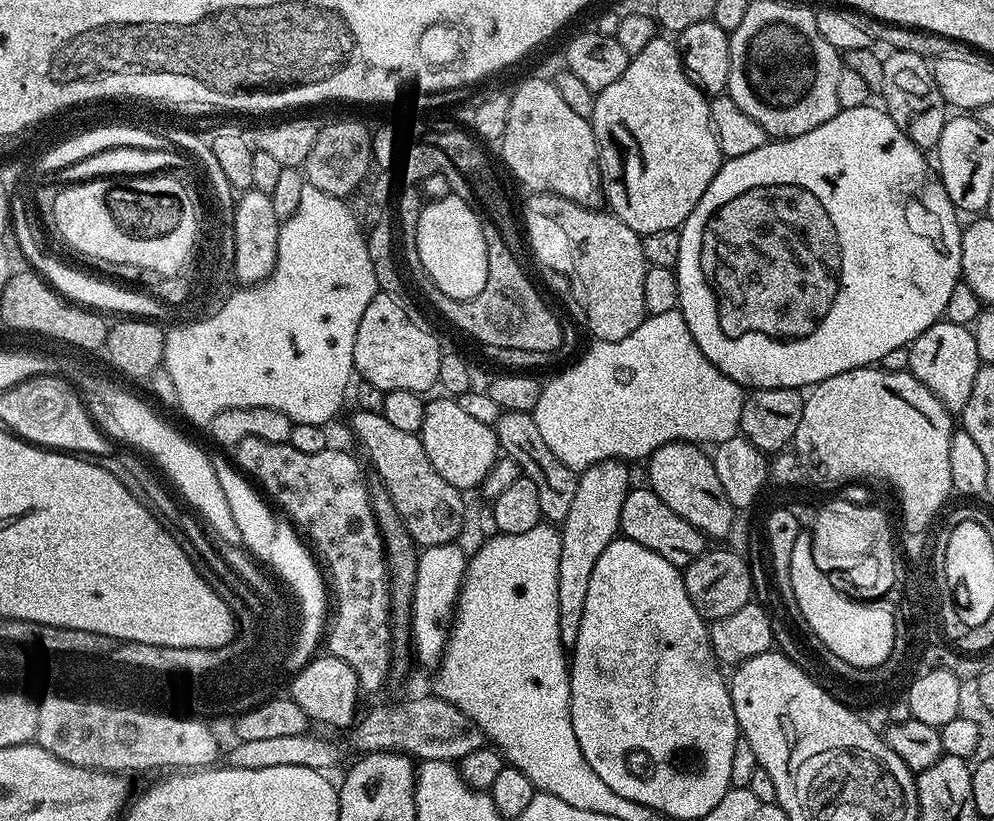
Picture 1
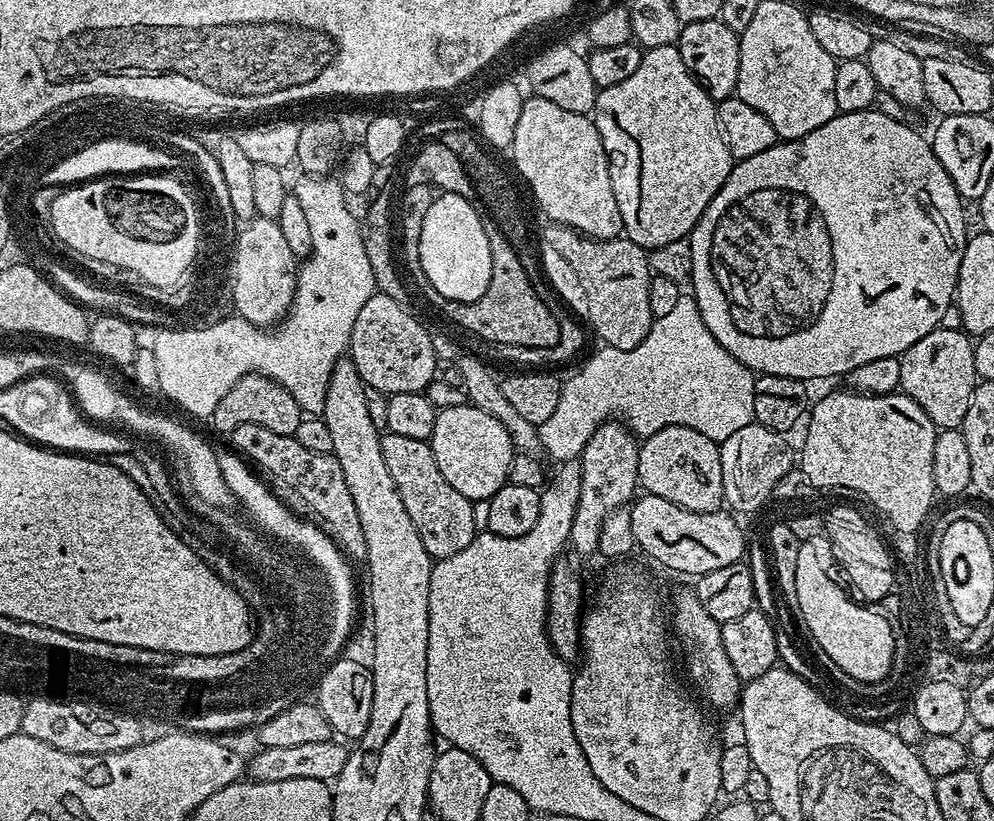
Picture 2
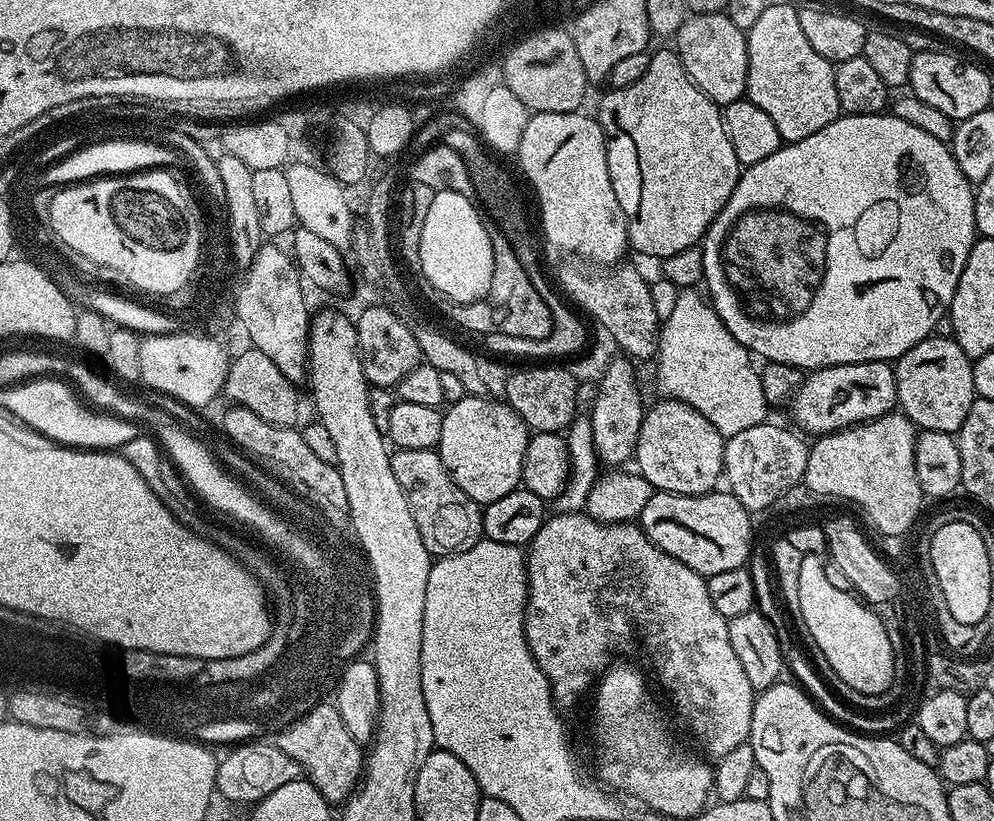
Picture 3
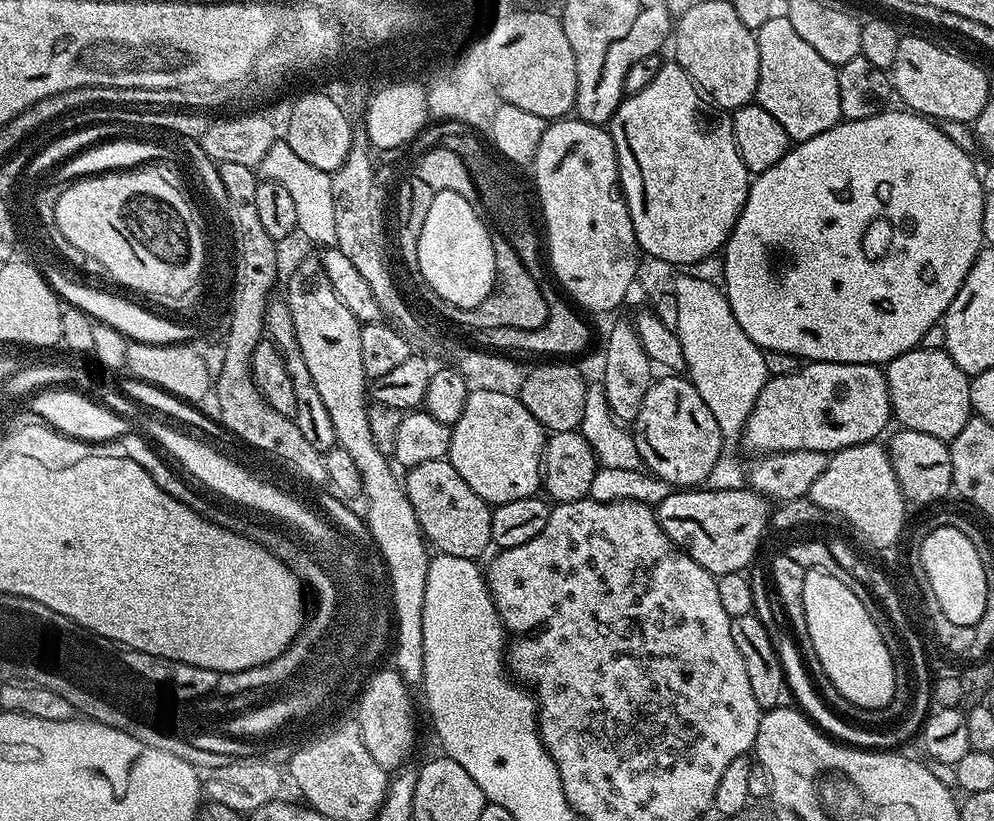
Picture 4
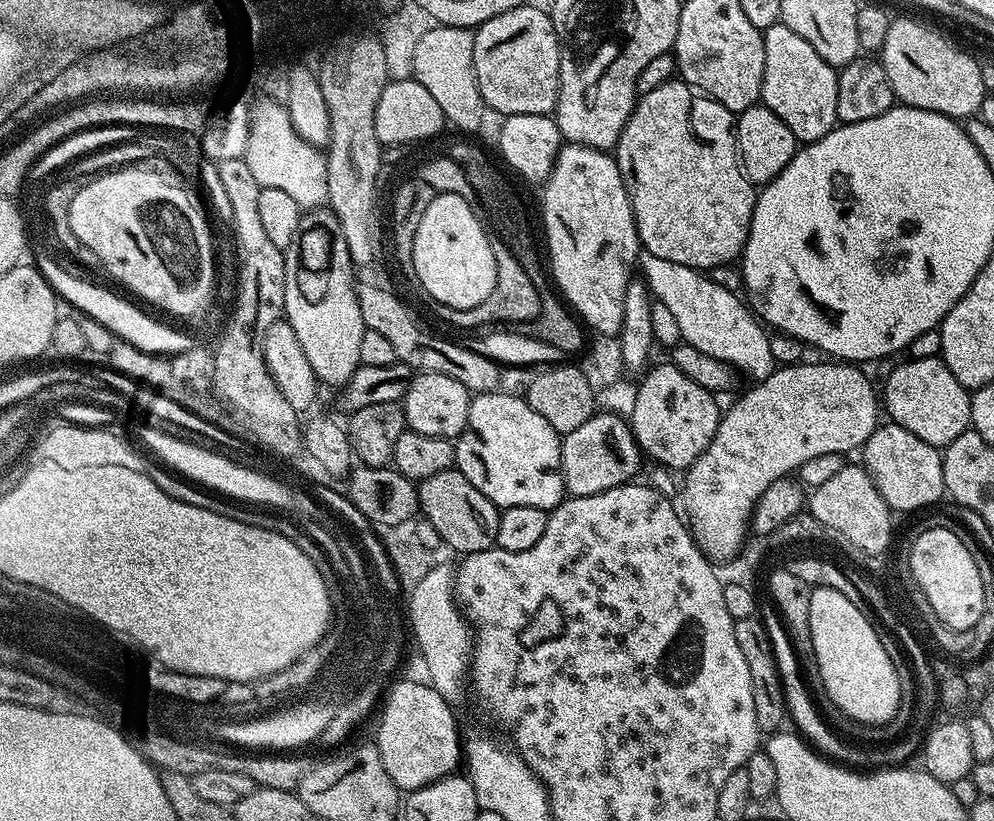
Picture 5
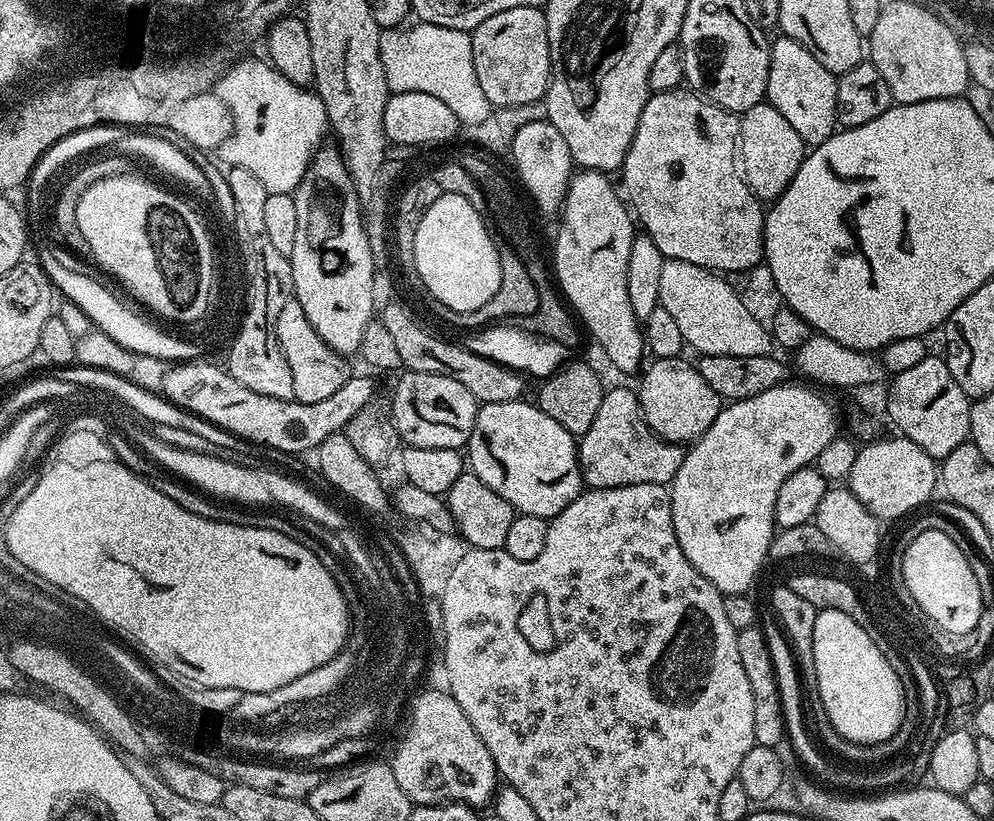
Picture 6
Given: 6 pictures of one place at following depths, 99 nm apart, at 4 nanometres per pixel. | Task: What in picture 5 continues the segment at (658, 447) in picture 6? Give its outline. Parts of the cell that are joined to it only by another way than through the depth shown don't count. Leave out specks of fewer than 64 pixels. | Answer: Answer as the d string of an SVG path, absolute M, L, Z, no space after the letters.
M596 412L577 429L565 433L561 437L560 473L564 475L564 490L568 496L589 496L617 488L620 484L635 481L640 472L642 453L632 433L631 425L625 417L614 415L612 412Z

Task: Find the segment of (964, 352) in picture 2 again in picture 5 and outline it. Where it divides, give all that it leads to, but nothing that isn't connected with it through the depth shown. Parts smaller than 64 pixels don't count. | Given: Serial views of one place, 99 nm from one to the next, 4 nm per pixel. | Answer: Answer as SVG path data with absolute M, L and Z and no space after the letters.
M940 356L930 358L918 358L917 360L905 359L905 364L900 364L888 376L884 388L882 384L882 408L885 413L890 415L891 423L902 426L910 430L917 438L922 438L922 442L930 442L930 446L944 449L947 444L954 442L958 434L969 431L972 422L972 397L969 389L963 388L950 374L950 370L944 365Z

